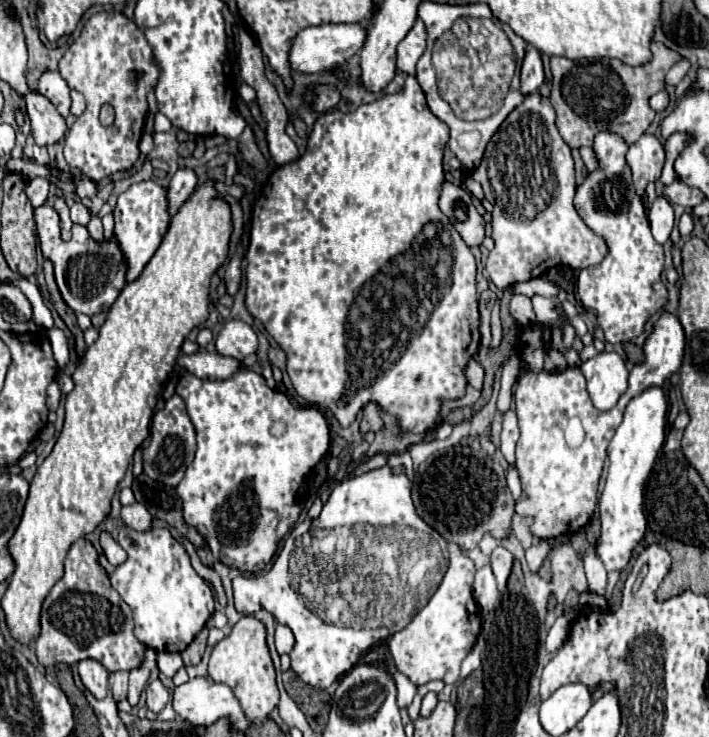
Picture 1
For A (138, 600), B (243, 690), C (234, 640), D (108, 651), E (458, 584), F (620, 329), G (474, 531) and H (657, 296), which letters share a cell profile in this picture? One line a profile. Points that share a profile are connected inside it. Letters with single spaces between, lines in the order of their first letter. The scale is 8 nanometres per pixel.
A
B C
D
E
F H
G

